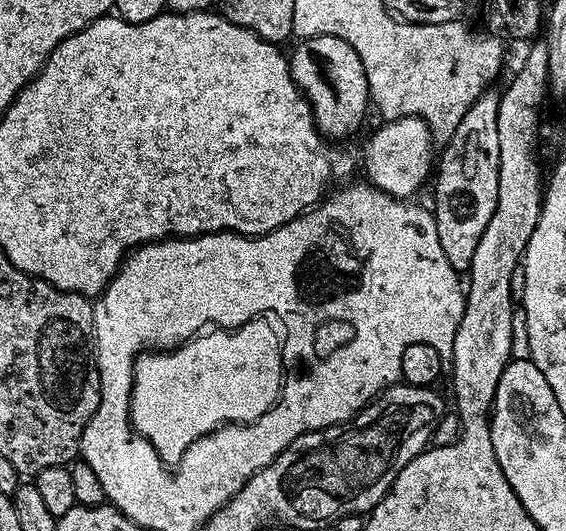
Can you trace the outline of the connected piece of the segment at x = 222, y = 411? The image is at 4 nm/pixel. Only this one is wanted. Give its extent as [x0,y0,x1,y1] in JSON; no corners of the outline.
[129,317,285,462]

